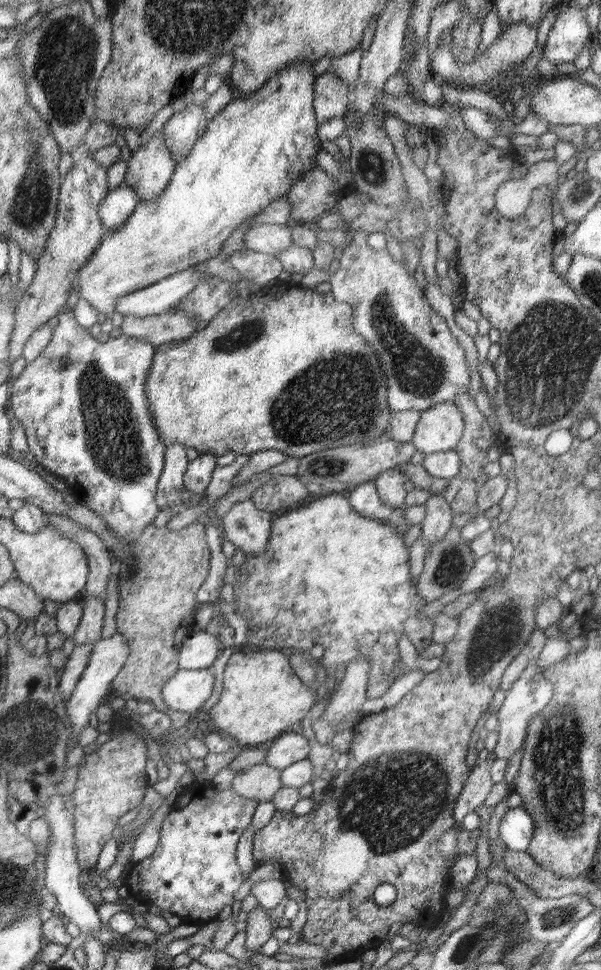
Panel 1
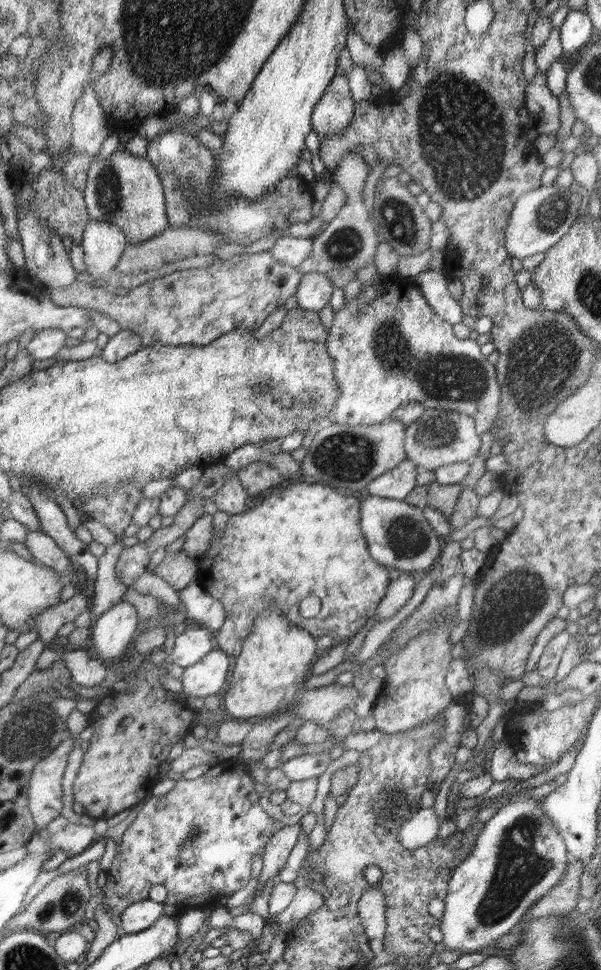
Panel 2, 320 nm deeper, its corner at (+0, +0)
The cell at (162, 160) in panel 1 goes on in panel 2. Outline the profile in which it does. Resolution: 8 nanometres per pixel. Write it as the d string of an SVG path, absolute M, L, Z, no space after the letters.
M119 149L107 159L94 159L82 192L91 220L107 220L119 226L126 235L127 244L140 244L158 236L169 226L162 181L147 157L140 158Z

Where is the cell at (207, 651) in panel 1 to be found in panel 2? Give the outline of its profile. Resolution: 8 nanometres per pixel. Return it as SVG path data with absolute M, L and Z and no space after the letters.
M187 626L182 634L176 636L172 653L168 655L169 661L184 669L200 662L216 648L213 635L204 626Z

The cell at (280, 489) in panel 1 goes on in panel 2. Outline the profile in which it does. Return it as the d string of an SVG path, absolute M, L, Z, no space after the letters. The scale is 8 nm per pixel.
M260 460L238 470L237 478L253 499L258 498L262 493L266 494L270 488L277 489L288 482L276 468Z

